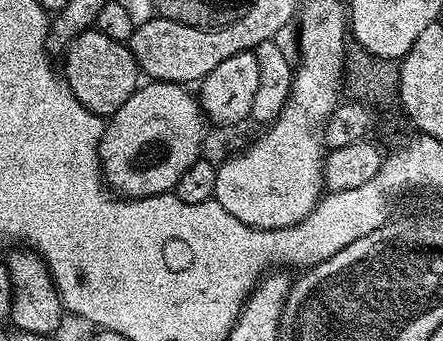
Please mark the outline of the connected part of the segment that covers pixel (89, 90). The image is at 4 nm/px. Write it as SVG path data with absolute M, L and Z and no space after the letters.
M92 27L77 35L75 40L66 46L65 53L65 80L69 83L73 95L77 95L77 99L81 99L87 110L98 117L110 118L141 84L141 70L130 48L124 42L103 34L99 28Z

